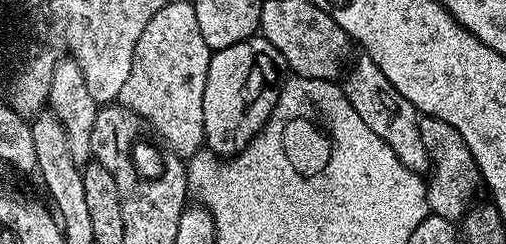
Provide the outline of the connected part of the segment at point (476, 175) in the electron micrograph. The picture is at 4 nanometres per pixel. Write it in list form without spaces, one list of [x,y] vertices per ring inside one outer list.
[[[423,117],[420,121],[420,134],[424,140],[424,148],[428,148],[432,163],[432,173],[429,175],[426,187],[426,195],[430,201],[430,213],[439,214],[451,220],[461,219],[464,210],[458,205],[468,201],[478,184],[480,186],[480,171],[474,162],[472,152],[461,135],[439,118]]]

